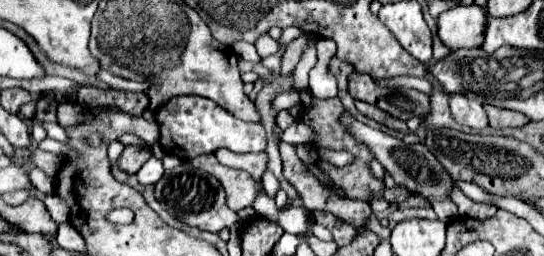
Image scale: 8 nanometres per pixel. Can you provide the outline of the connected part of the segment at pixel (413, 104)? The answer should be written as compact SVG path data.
M355 71L349 77L349 95L353 99L371 103L403 121L411 119L413 115L429 113L429 95L405 87L383 87L367 73Z

